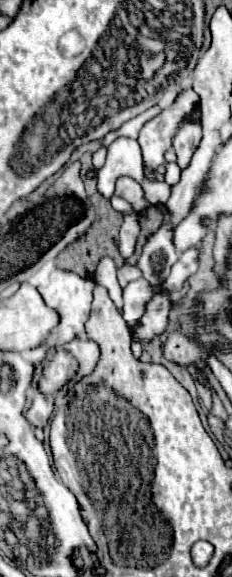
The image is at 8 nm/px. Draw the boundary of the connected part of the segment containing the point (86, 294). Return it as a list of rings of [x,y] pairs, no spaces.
[[[55,269],[47,281],[39,285],[45,303],[61,313],[61,323],[57,327],[59,345],[85,335],[83,325],[89,319],[93,287],[95,283],[89,277],[79,277],[65,269]]]

